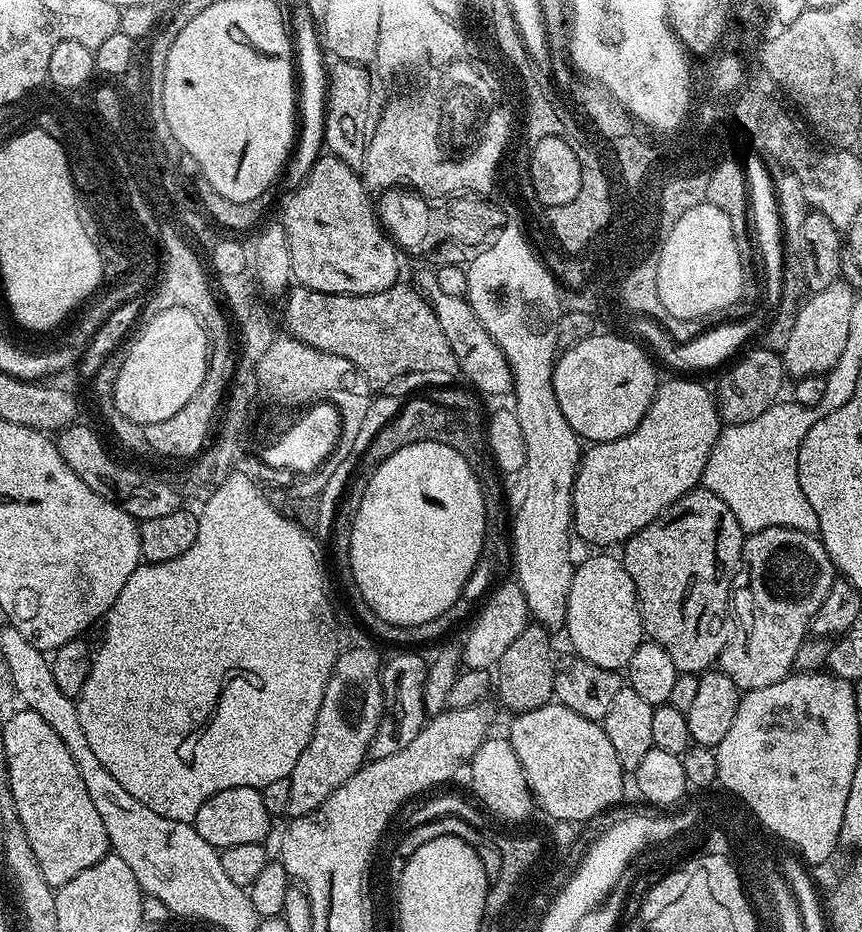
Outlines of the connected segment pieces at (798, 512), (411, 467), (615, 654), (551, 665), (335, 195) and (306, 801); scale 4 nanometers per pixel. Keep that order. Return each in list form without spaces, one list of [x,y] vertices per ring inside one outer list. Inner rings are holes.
[[[795,402],[784,403],[770,406],[754,422],[727,425],[706,462],[703,487],[730,506],[746,534],[767,528],[793,528],[813,534],[820,531],[818,514],[814,514],[802,486],[798,486],[798,450],[806,430],[818,419],[818,412]]]
[[[438,442],[402,446],[367,477],[362,504],[350,532],[350,567],[362,598],[378,618],[394,626],[418,626],[446,614],[478,562],[487,525],[478,478],[458,450]]]
[[[612,554],[588,556],[572,570],[570,594],[566,602],[564,628],[575,655],[594,666],[613,670],[627,669],[634,650],[645,639],[644,623],[640,617],[640,603],[636,587],[626,574],[623,563]]]
[[[535,622],[517,631],[514,642],[502,654],[498,671],[494,676],[494,692],[500,695],[500,700],[512,711],[512,714],[538,710],[542,706],[553,703],[554,678],[558,664],[552,661],[552,640],[549,629]]]
[[[321,155],[305,180],[286,197],[282,223],[290,246],[292,280],[299,287],[365,296],[378,294],[401,279],[401,253],[382,227],[374,200],[357,169],[346,166],[337,156]]]
[[[352,648],[341,651],[334,670],[326,682],[326,694],[322,694],[322,706],[318,706],[318,722],[314,722],[314,734],[302,750],[302,758],[294,766],[290,782],[290,806],[288,816],[295,818],[312,812],[342,782],[346,782],[369,759],[372,740],[382,727],[386,716],[384,691],[380,681],[382,656],[372,648]]]

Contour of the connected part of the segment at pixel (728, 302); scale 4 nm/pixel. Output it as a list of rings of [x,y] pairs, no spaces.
[[[694,206],[675,223],[661,246],[654,286],[662,306],[666,306],[674,318],[689,322],[734,307],[740,296],[742,300],[746,289],[734,226],[730,226],[730,218],[726,218],[718,206]]]

